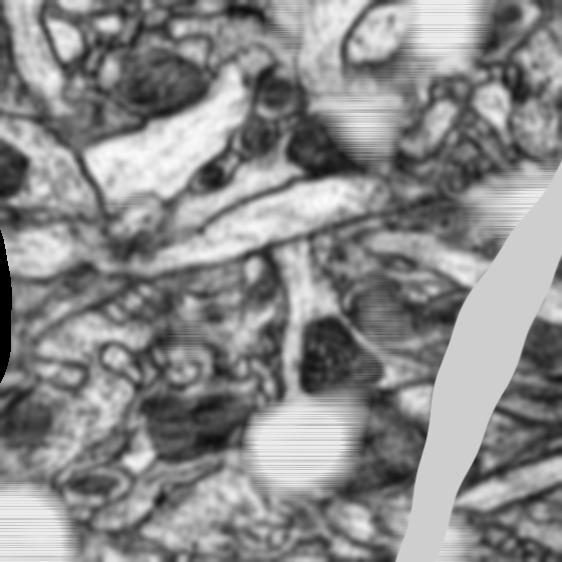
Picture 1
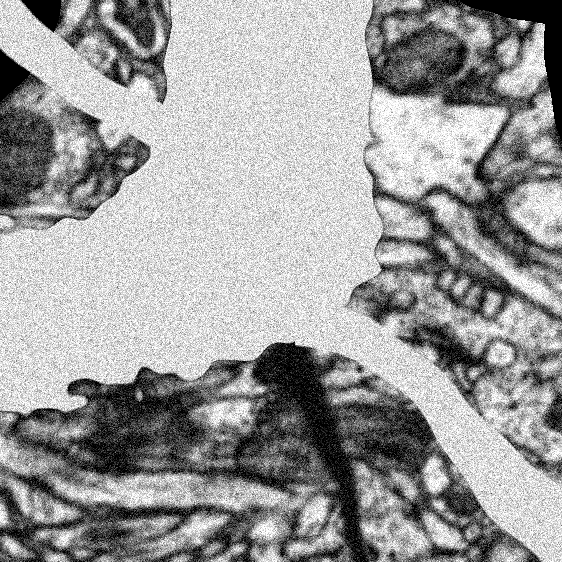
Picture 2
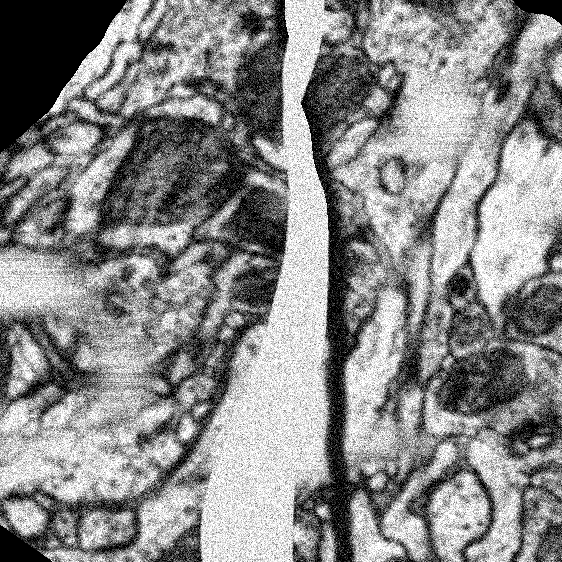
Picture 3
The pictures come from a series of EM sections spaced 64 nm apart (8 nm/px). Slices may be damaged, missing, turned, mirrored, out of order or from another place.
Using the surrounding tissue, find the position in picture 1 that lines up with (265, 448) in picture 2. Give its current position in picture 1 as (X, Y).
(402, 443)

